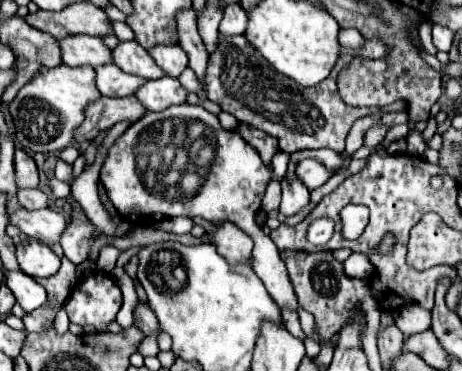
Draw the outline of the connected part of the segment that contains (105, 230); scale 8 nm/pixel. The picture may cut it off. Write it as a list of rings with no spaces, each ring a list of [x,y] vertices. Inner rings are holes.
[[[96,156],[96,162],[92,166],[88,166],[74,182],[72,182],[72,196],[78,200],[78,204],[82,206],[82,210],[86,212],[86,216],[90,218],[90,222],[106,236],[112,234],[124,234],[130,230],[130,224],[126,220],[120,220],[118,224],[112,222],[108,218],[108,212],[102,208],[100,198],[98,198],[98,172],[102,168],[104,156]]]

